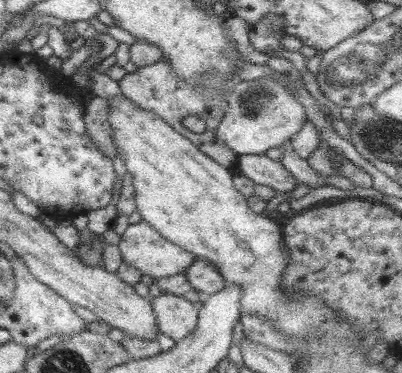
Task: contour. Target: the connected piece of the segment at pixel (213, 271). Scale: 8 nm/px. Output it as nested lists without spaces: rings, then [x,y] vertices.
[[[196,258],[185,272],[190,286],[204,296],[221,291],[225,280],[211,262]]]

